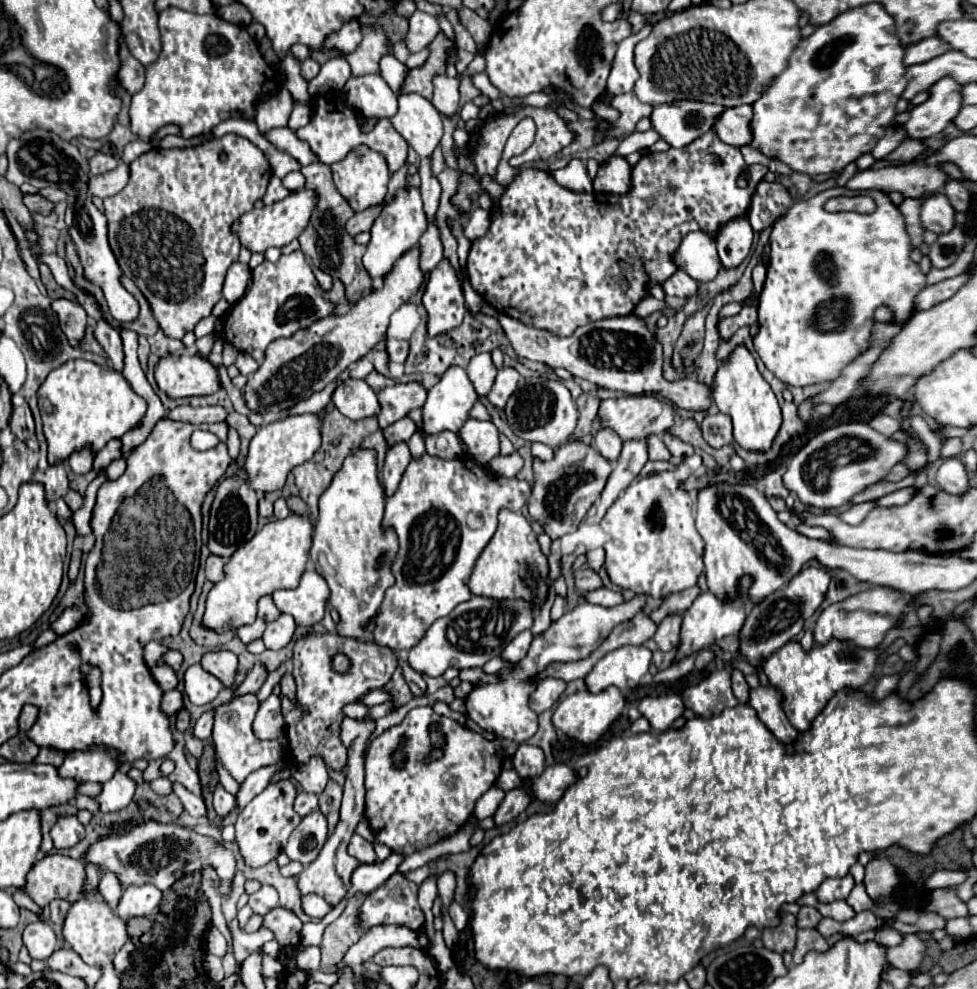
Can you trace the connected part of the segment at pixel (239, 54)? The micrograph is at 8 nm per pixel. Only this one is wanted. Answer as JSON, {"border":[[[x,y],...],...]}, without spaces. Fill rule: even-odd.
{"border":[[[167,7],[159,13],[159,29],[161,29],[161,55],[159,59],[147,67],[147,79],[145,87],[137,91],[131,97],[131,109],[129,109],[129,129],[143,141],[149,141],[153,133],[169,123],[177,123],[181,127],[181,137],[191,139],[201,133],[211,131],[217,123],[229,117],[241,117],[237,111],[243,111],[243,117],[255,115],[255,103],[261,95],[267,95],[275,89],[275,85],[281,85],[279,71],[271,69],[259,49],[257,41],[247,33],[245,27],[233,25],[219,15],[197,15],[183,11],[179,7]]]}

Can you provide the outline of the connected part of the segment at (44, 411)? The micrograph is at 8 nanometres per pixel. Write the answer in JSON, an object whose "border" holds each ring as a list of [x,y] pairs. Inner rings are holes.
{"border":[[[71,359],[51,371],[37,391],[43,433],[49,443],[49,461],[67,461],[69,455],[83,445],[101,451],[111,439],[123,437],[129,429],[141,423],[147,403],[139,397],[121,371],[101,367],[87,359]]]}

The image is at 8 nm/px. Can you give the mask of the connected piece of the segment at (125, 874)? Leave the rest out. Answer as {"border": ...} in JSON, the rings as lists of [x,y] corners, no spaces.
{"border":[[[157,821],[137,825],[127,833],[109,835],[109,837],[97,841],[95,845],[91,845],[85,857],[87,857],[87,861],[93,861],[93,865],[99,865],[101,871],[117,873],[123,887],[151,883],[151,885],[157,885],[159,889],[167,891],[183,875],[201,873],[205,867],[213,867],[217,873],[217,879],[219,879],[219,895],[227,897],[231,893],[233,877],[237,873],[235,855],[231,853],[229,847],[217,843],[211,837],[199,835],[191,829],[157,823]]]}

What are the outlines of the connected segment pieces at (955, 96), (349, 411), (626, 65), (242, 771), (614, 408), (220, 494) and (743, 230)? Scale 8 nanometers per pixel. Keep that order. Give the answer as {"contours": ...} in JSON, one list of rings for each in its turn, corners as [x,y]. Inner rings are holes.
{"contours":[[[[945,77],[929,89],[931,97],[911,109],[909,121],[903,125],[909,139],[927,139],[941,133],[961,109],[961,85]]],[[[343,377],[343,383],[335,387],[331,403],[349,419],[373,417],[379,411],[375,391],[365,381],[351,377]]],[[[651,25],[643,27],[639,33],[623,39],[617,47],[615,59],[611,63],[611,73],[607,79],[607,91],[611,95],[621,95],[621,93],[629,93],[635,85],[635,81],[639,79],[639,73],[633,65],[633,49],[635,45],[645,39],[651,33]]],[[[243,695],[233,699],[229,705],[221,705],[215,709],[215,727],[213,727],[213,743],[217,749],[217,757],[221,765],[231,773],[231,777],[237,783],[243,783],[249,773],[253,773],[259,767],[277,763],[283,759],[287,749],[287,735],[275,739],[275,741],[261,741],[253,735],[251,723],[255,719],[255,709],[259,707],[255,695]]],[[[631,395],[621,399],[605,399],[599,409],[599,427],[611,427],[621,439],[645,439],[649,435],[663,435],[675,423],[675,407],[655,395]]],[[[233,475],[219,481],[209,521],[209,551],[213,555],[219,555],[227,561],[241,545],[245,545],[257,533],[257,501],[257,493],[247,485],[243,477]]],[[[747,215],[723,223],[717,231],[717,251],[725,267],[737,267],[751,249],[753,229]]]]}

